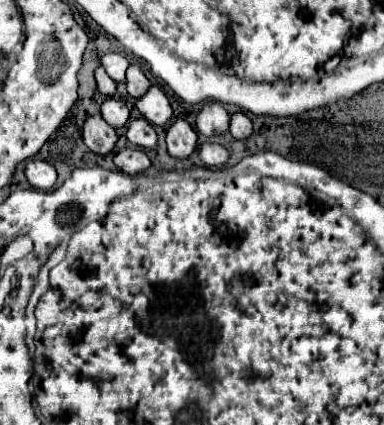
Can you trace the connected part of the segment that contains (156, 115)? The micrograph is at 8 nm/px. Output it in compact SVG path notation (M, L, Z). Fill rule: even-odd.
M154 85L146 91L146 95L142 95L142 99L136 101L136 107L152 125L166 125L172 117L172 109L166 95Z

